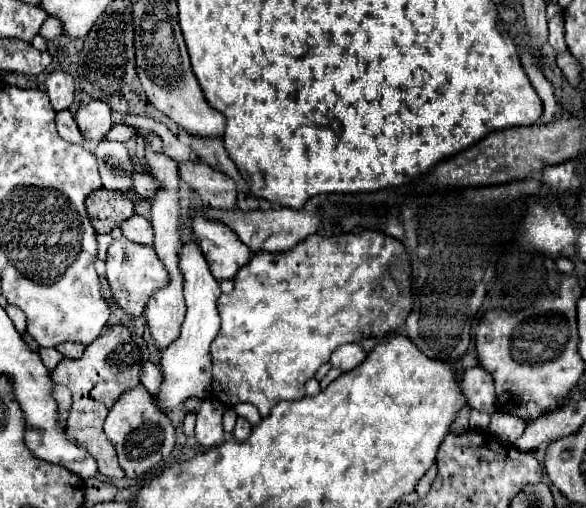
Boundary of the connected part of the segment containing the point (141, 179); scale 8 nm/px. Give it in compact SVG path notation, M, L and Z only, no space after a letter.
M138 172L134 176L134 188L136 188L136 194L142 196L142 198L150 198L152 194L156 194L160 190L160 182L158 180L152 180L152 176L144 174L144 172Z

